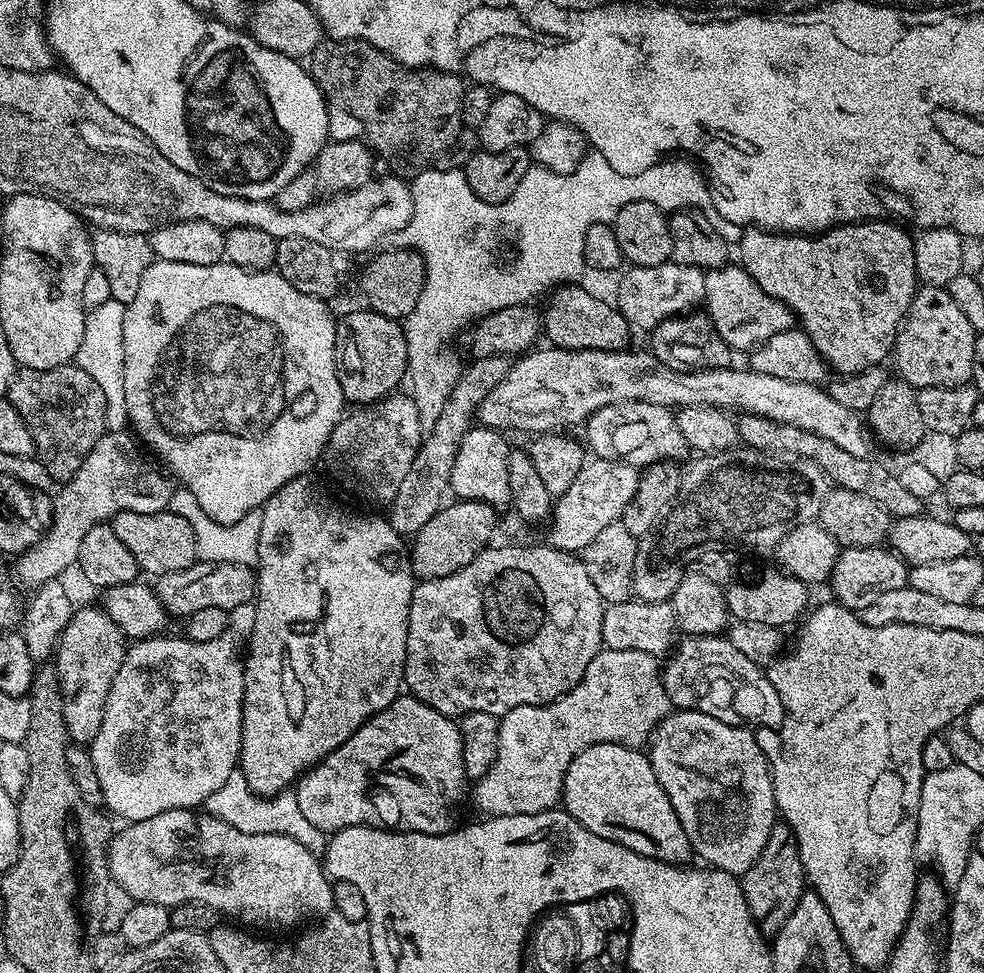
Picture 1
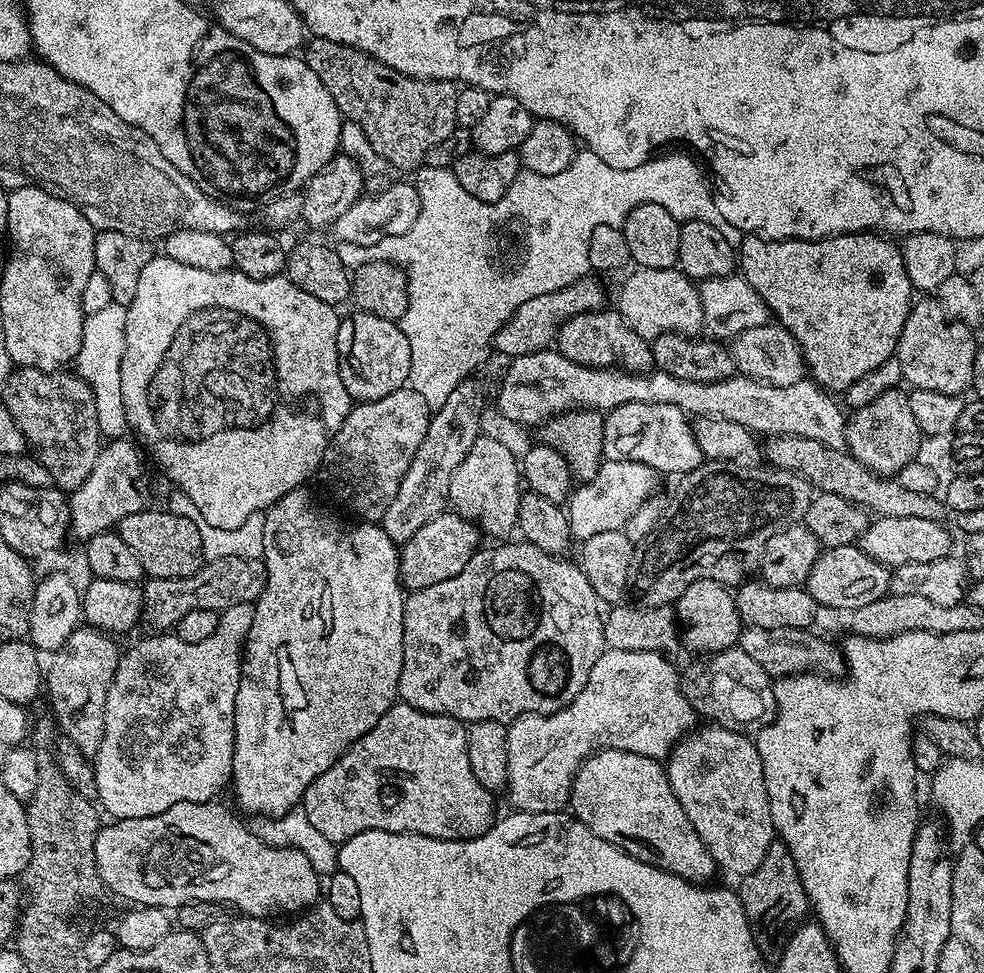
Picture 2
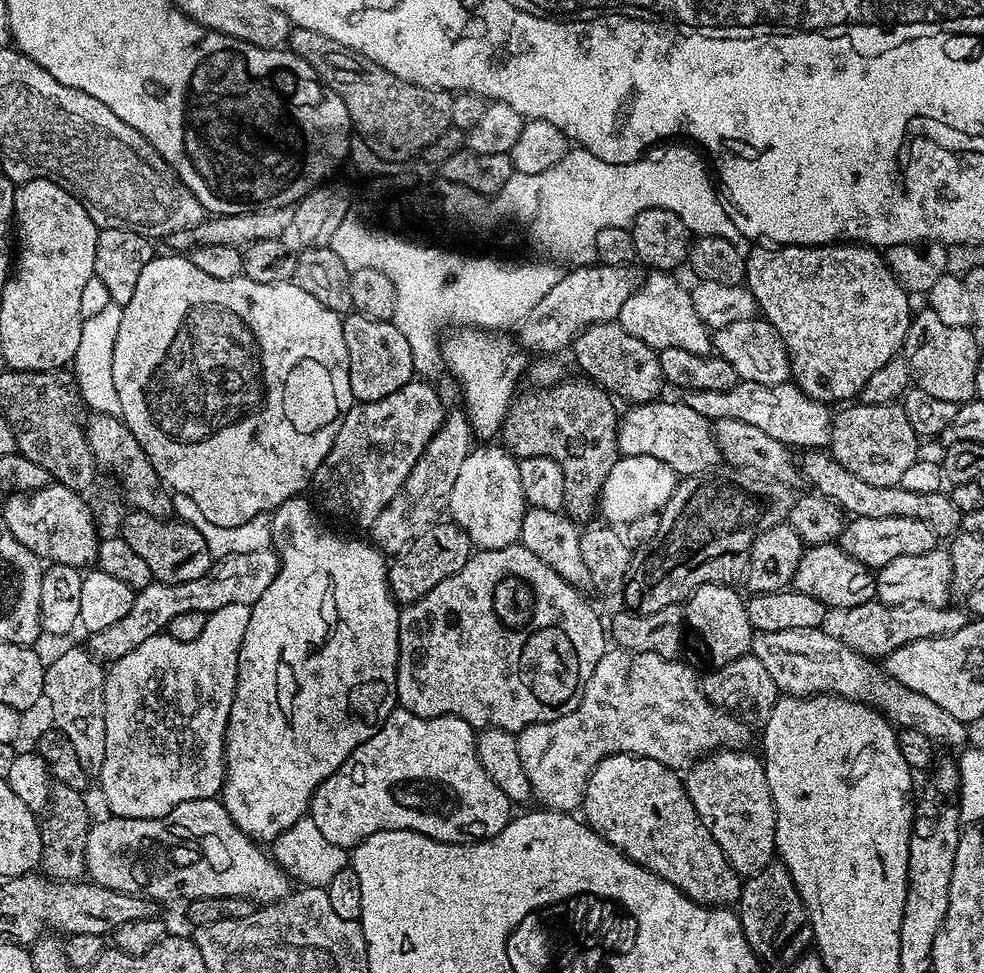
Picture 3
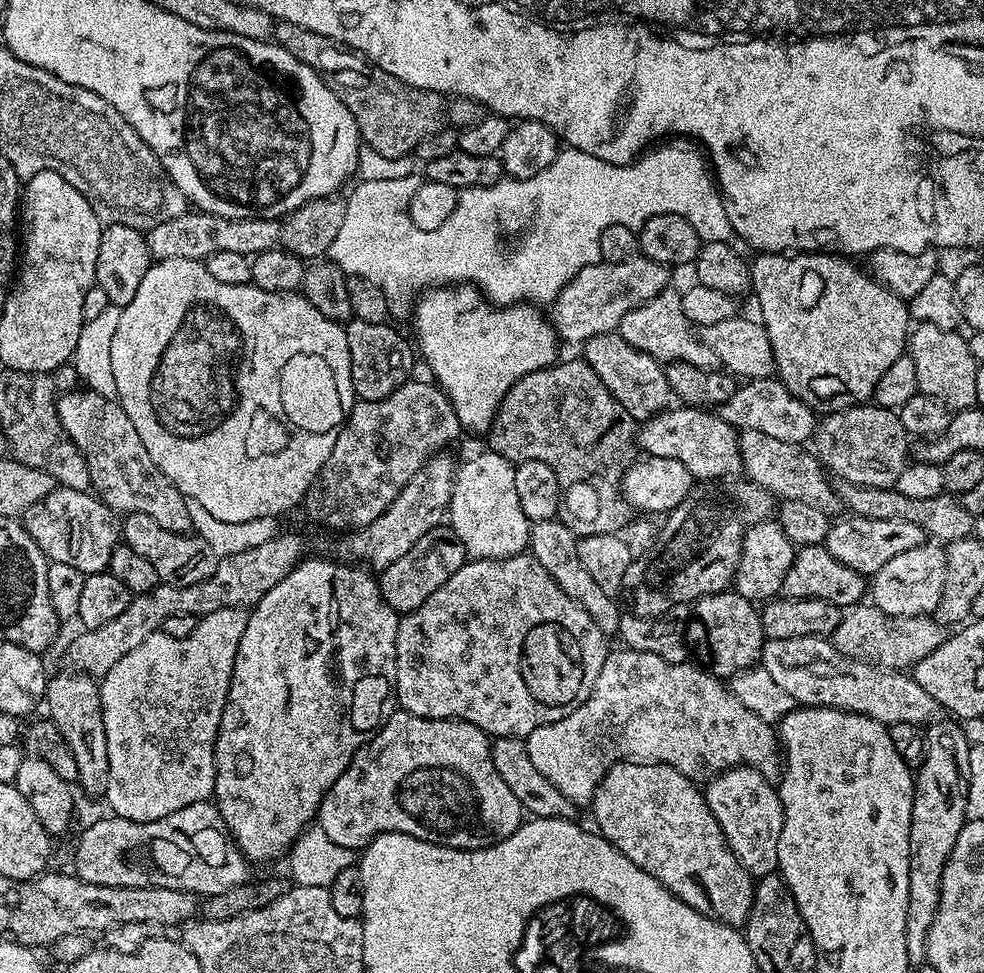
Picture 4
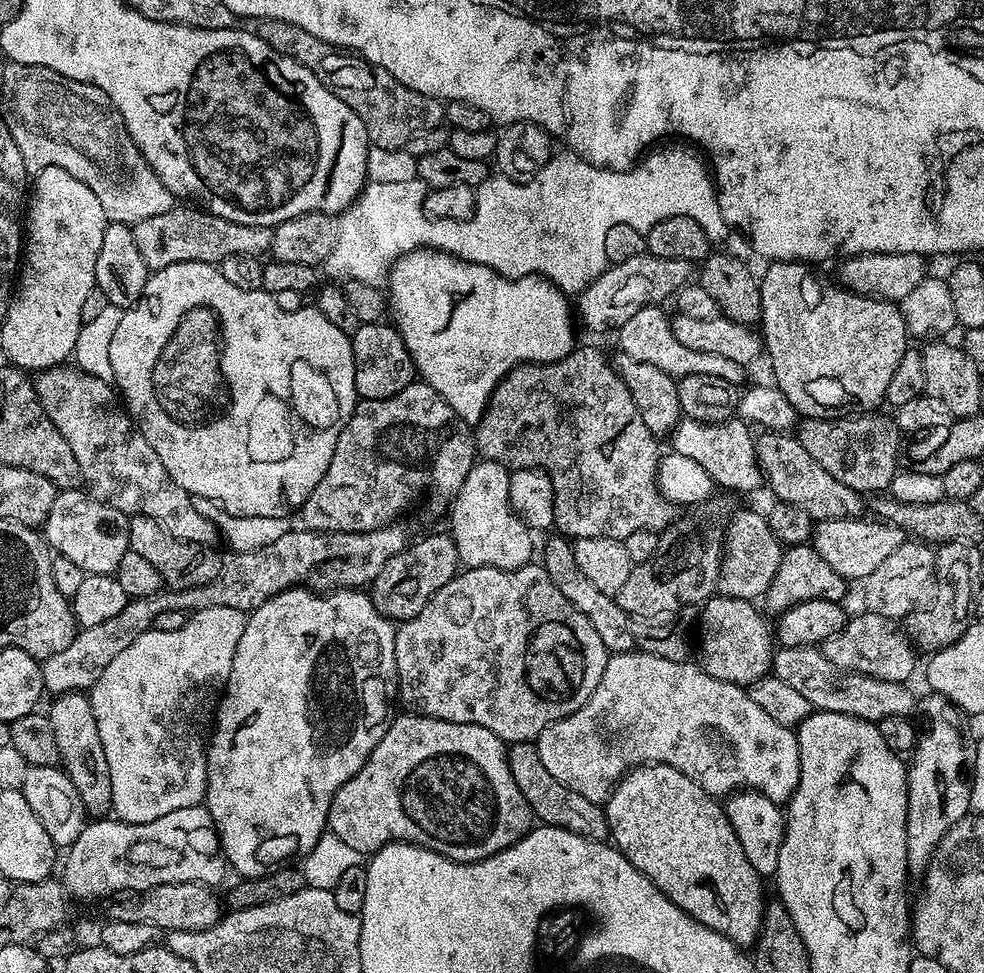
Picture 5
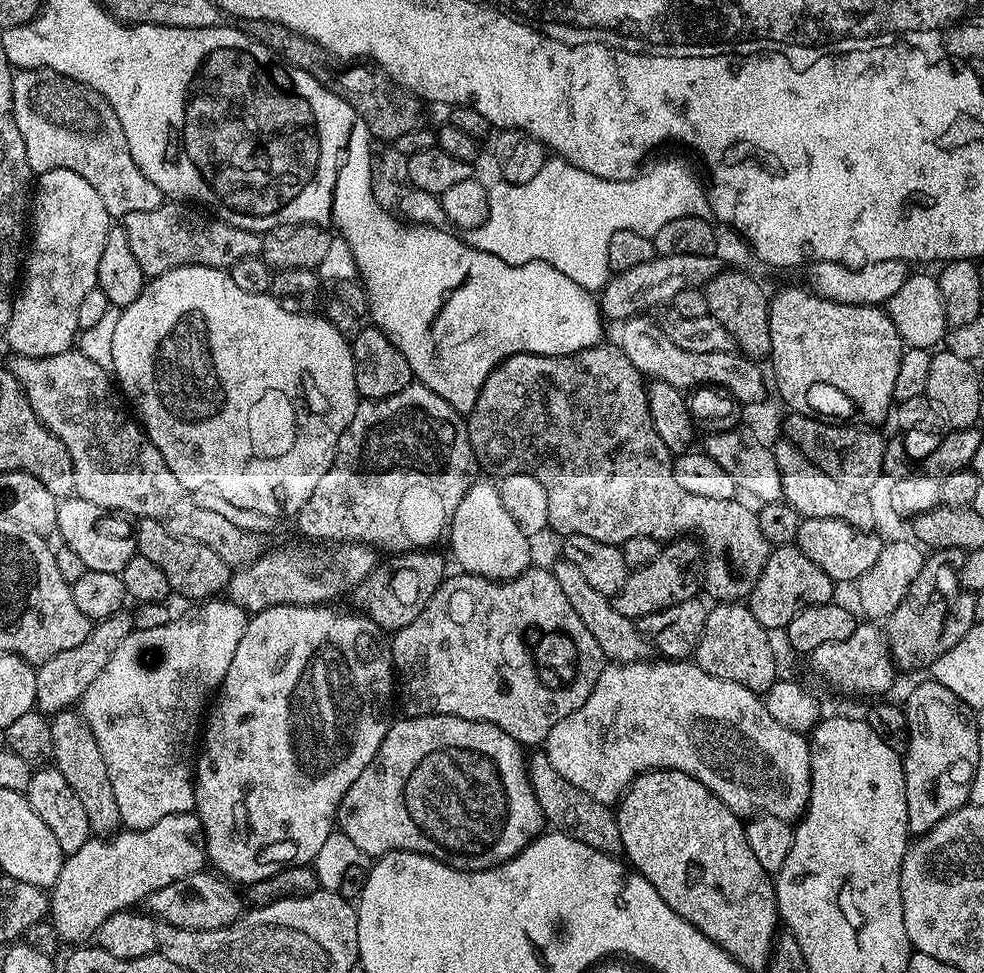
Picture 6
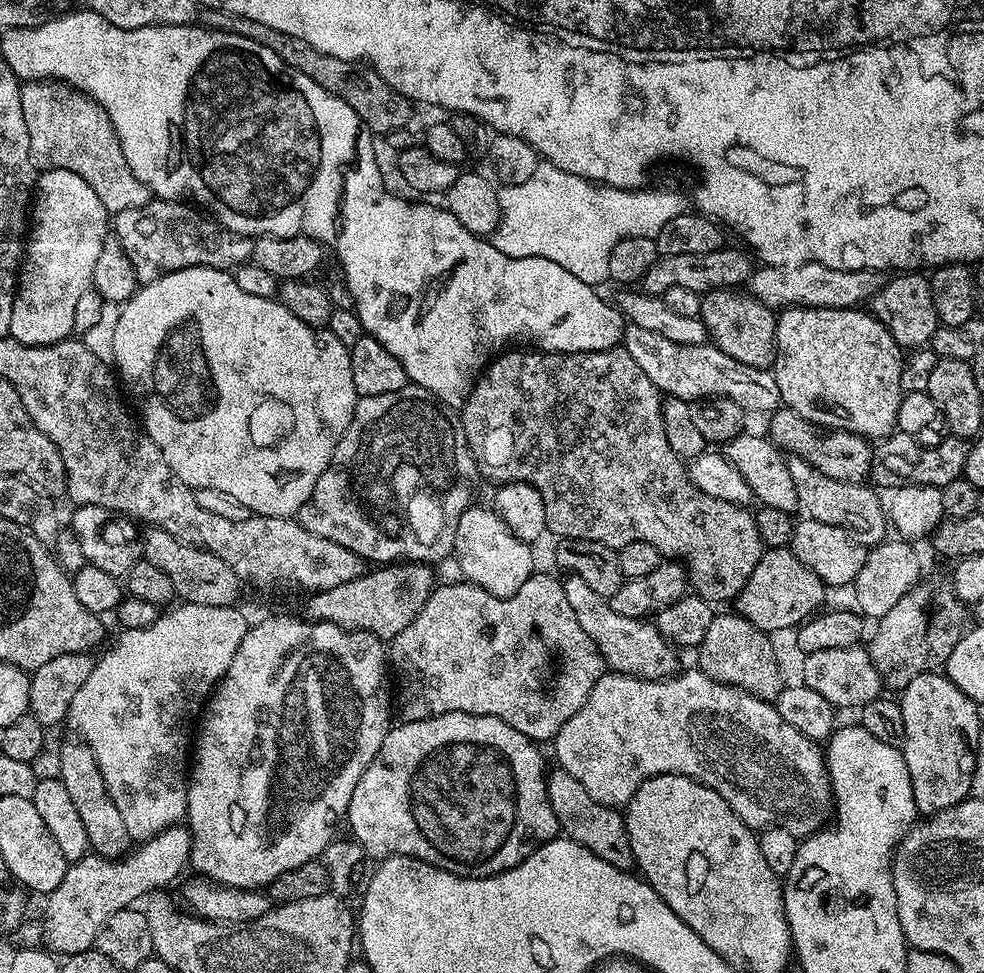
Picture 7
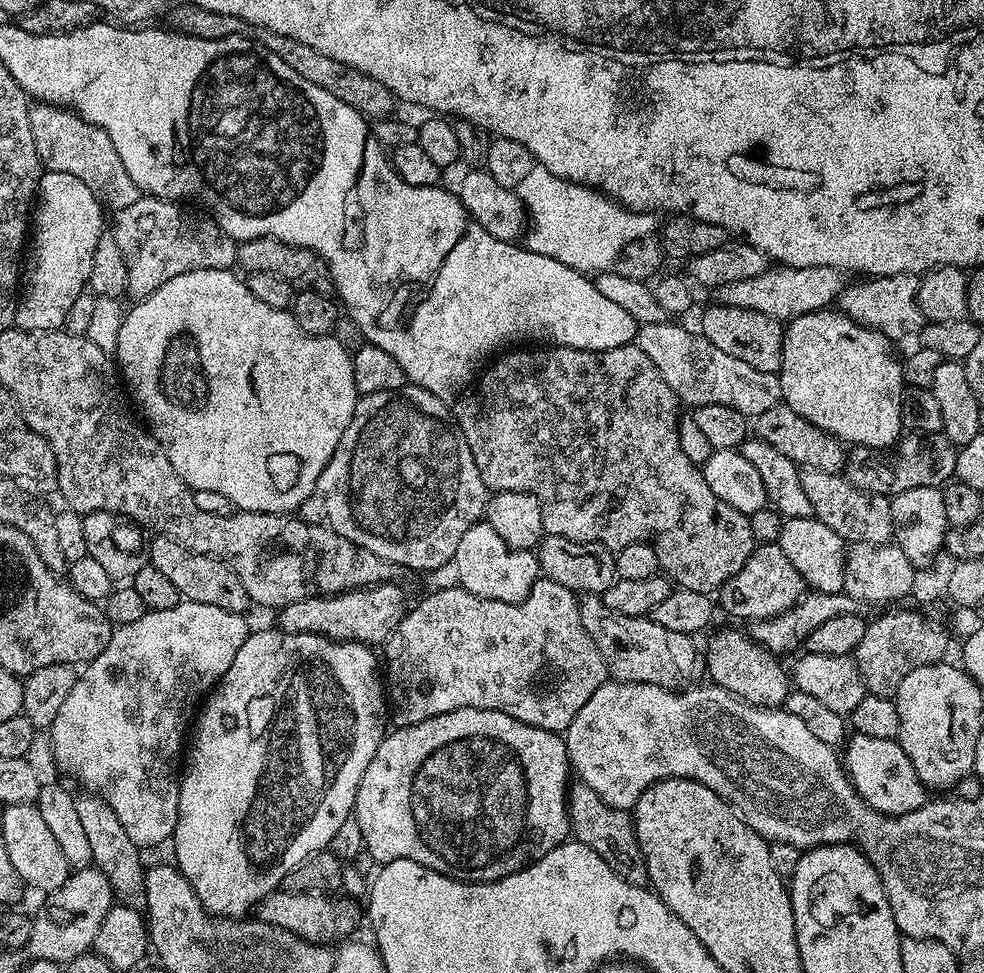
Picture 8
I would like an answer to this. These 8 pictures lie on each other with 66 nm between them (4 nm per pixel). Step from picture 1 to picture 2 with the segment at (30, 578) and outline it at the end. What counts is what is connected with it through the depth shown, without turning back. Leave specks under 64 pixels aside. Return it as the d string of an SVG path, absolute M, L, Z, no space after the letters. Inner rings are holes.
M109 439L100 449L100 457L94 462L94 470L86 477L86 482L78 486L68 502L68 522L73 537L87 542L99 532L115 529L126 518L126 514L138 514L146 507L144 488L140 479L144 468L140 465L141 449L131 439ZM130 440L130 441L129 441ZM132 444L133 445L132 445ZM136 448L137 449L136 449Z

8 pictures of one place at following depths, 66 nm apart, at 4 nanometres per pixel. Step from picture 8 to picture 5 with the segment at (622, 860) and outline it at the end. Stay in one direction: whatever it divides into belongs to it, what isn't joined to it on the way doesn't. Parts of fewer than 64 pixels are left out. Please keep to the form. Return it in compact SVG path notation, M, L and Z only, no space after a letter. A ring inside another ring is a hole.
M535 743L514 744L508 748L508 765L514 774L514 782L518 790L522 790L522 798L530 806L533 817L541 825L550 828L570 830L570 834L582 834L582 838L607 841L608 819L601 805L590 802L590 798L582 798L582 794L574 794L570 786L562 786L558 778L553 778L550 770L542 766L542 758L538 758Z

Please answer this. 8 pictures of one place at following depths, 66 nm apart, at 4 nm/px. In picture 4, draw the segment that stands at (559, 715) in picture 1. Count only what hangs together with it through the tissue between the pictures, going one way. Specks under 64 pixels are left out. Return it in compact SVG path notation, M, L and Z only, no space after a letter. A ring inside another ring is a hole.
M621 647L619 651L609 651L602 674L598 674L598 682L594 682L594 690L590 690L590 698L582 702L574 714L566 714L566 718L553 724L538 726L526 737L530 762L534 762L536 769L554 782L573 805L591 805L592 796L609 768L625 762L669 764L693 782L703 781L711 772L741 766L757 768L769 778L781 771L777 729L748 710L711 671L704 669L703 672L692 662L671 664L658 658L658 654L636 652L632 648Z

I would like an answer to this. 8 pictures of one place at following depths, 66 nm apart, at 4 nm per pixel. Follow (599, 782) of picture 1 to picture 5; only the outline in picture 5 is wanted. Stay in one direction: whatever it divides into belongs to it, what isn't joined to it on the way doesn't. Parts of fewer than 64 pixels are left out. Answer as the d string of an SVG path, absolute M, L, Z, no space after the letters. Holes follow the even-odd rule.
M641 764L640 767L627 772L625 776L618 781L612 793L608 795L603 805L604 813L608 819L608 835L614 847L626 857L630 863L644 872L674 906L678 906L686 914L690 914L702 926L706 926L715 932L721 932L730 942L741 946L755 945L758 934L760 933L760 923L764 917L764 906L766 897L764 897L765 881L756 873L754 866L750 866L750 858L746 858L746 853L742 850L742 842L738 842L738 834L734 834L734 826L730 826L730 818L724 813L724 804L715 796L711 796L700 784L695 784L686 774L682 774L678 769L671 768L669 764Z

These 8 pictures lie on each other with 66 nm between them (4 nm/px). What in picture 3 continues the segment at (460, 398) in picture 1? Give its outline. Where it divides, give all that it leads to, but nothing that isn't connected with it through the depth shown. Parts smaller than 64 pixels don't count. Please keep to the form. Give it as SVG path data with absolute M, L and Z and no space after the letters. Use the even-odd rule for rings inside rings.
M449 411L444 417L442 426L434 434L434 438L430 438L426 450L422 450L418 462L414 462L414 470L410 470L406 482L402 482L398 494L394 494L394 498L378 514L378 518L374 518L370 526L371 543L375 544L385 557L399 556L418 538L422 538L426 530L441 523L442 517L448 511L450 490L454 490L458 470L462 462L466 462L468 453L473 447L474 433L472 425L468 423L467 412Z

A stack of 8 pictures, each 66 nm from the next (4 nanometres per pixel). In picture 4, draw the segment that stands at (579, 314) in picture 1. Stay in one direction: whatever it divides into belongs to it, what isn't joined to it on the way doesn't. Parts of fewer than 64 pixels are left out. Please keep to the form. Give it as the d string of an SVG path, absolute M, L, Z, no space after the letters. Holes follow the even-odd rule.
M619 331L598 334L594 338L584 341L582 351L584 351L582 359L588 363L590 370L594 370L594 374L598 374L598 378L602 378L602 384L606 386L606 390L610 390L610 394L614 394L614 398L618 398L621 406L632 415L633 421L649 420L651 416L657 416L673 403L674 397L670 390L670 382L666 382L664 373L665 365L650 354L642 354L642 350L634 350L634 346L630 346L630 342L626 342L626 338L622 338Z

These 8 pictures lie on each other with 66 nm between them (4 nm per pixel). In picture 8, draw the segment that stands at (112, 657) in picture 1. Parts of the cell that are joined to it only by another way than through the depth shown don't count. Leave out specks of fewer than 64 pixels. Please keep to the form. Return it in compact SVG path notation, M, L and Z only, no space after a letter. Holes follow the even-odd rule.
M82 794L76 796L76 805L78 806L78 818L82 821L82 826L86 829L86 839L90 842L92 851L92 864L106 878L112 887L113 897L119 903L130 906L131 908L143 909L146 902L146 882L144 874L146 863L142 857L142 850L126 834L126 829L122 827L122 822L118 819L118 814L110 810L102 796L95 794Z

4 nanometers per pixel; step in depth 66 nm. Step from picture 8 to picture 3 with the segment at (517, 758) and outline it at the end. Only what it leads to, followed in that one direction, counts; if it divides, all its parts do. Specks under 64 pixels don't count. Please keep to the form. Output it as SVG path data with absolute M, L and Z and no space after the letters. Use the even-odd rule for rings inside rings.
M397 706L384 719L384 723L376 729L376 733L366 742L362 742L362 746L354 749L350 754L350 758L346 758L346 762L342 762L342 766L338 766L338 770L334 770L334 774L330 774L330 778L326 778L312 791L310 816L318 829L322 830L323 837L327 841L334 842L335 846L347 850L355 848L357 844L361 844L362 841L370 838L374 833L385 832L386 830L417 832L426 838L446 842L447 844L477 844L479 840L493 840L507 826L508 821L513 819L514 811L512 812L512 808L514 809L514 802L506 794L502 794L502 790L498 790L498 786L494 786L494 778L490 778L490 774L486 774L486 770L482 768L482 762L476 753L477 735L477 729L471 728L465 720L457 716L422 718L418 714L407 712L406 709Z

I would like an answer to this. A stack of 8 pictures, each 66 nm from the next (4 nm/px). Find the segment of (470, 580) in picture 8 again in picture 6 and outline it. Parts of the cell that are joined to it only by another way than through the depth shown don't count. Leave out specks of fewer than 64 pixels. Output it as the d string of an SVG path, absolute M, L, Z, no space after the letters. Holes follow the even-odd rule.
M488 478L477 479L476 483L470 486L470 490L466 490L462 502L458 502L458 510L454 510L452 526L446 533L446 540L447 543L452 543L452 556L460 563L459 571L461 573L501 582L512 580L516 576L521 576L533 563L532 544L528 541L531 539L529 533L523 532L518 526L518 522L514 522L514 518L510 518L506 506L502 506L502 494L499 487L484 479Z

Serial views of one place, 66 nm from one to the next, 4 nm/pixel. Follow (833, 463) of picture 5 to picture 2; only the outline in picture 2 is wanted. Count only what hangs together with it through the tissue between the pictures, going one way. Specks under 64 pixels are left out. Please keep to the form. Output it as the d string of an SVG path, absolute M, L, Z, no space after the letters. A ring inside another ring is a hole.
M903 387L886 390L874 398L870 406L855 409L846 420L846 450L862 466L880 476L895 477L907 464L917 459L920 453L922 433L910 410L910 398Z

